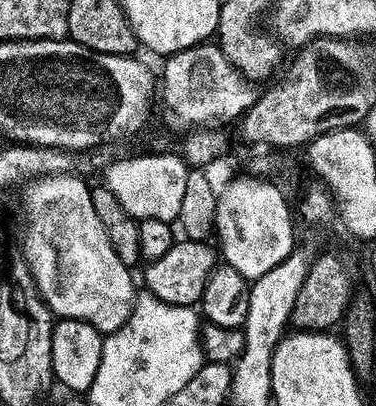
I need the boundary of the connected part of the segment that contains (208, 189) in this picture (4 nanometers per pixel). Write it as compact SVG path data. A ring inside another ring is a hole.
M190 170L187 179L186 194L179 218L184 233L192 241L180 240L172 247L165 257L150 262L146 268L145 283L146 290L159 300L171 305L181 307L198 306L206 291L210 275L217 268L219 259L216 250L213 250L201 241L210 239L214 236L217 223L217 199L218 190L214 189L206 170Z

